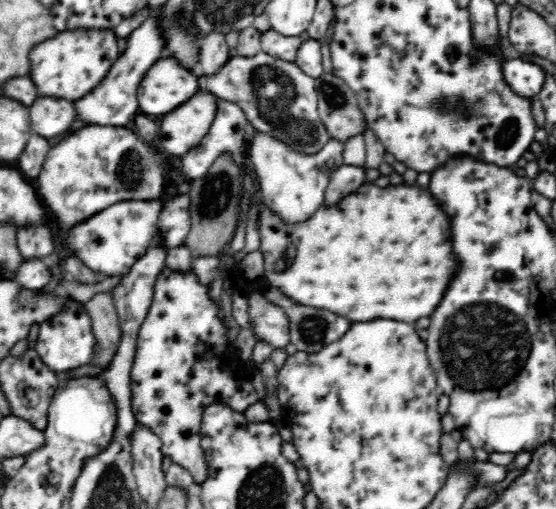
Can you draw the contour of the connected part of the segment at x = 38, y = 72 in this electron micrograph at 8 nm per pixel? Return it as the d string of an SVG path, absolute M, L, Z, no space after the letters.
M77 27L77 29L65 30L45 43L39 43L29 55L31 59L29 77L37 85L39 95L61 97L69 101L87 95L93 87L101 83L101 79L109 73L109 69L120 56L117 39L114 29Z

